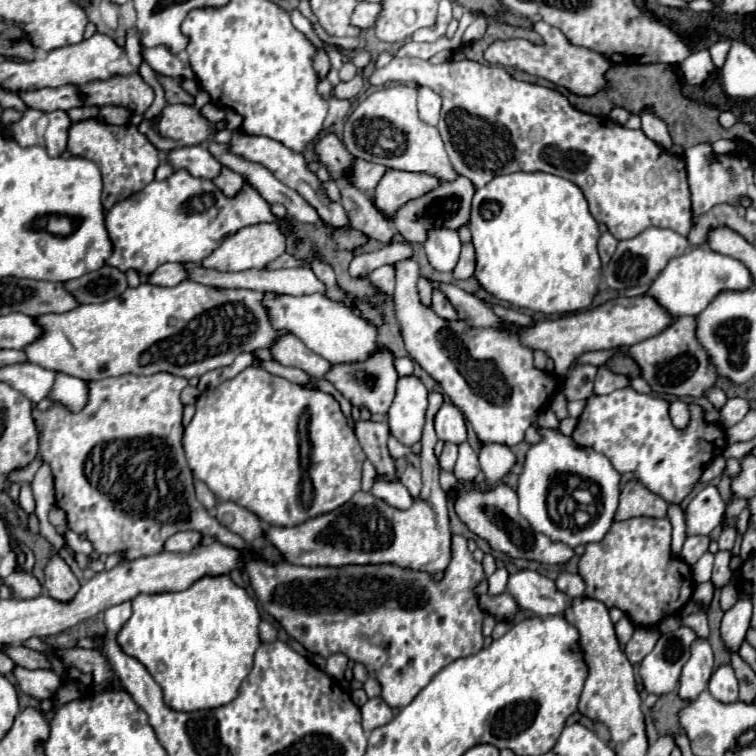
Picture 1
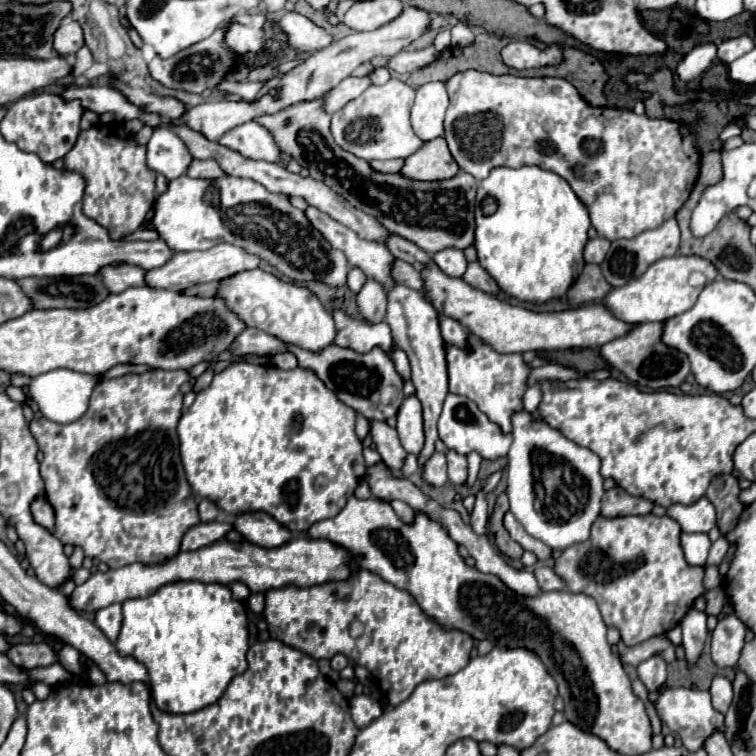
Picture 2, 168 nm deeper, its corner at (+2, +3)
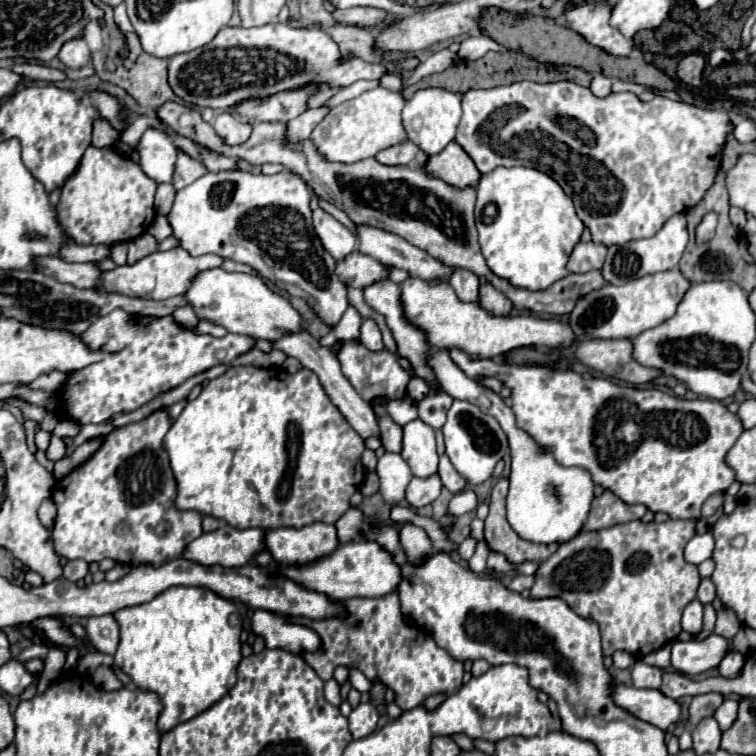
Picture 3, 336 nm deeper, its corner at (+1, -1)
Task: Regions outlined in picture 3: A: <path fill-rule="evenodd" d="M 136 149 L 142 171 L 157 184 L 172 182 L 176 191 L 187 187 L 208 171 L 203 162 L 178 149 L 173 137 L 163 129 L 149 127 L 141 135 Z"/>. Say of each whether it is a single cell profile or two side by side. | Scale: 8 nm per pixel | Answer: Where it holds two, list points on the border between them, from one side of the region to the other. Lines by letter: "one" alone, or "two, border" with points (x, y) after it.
A: two, border (177, 147), (174, 164), (172, 181)

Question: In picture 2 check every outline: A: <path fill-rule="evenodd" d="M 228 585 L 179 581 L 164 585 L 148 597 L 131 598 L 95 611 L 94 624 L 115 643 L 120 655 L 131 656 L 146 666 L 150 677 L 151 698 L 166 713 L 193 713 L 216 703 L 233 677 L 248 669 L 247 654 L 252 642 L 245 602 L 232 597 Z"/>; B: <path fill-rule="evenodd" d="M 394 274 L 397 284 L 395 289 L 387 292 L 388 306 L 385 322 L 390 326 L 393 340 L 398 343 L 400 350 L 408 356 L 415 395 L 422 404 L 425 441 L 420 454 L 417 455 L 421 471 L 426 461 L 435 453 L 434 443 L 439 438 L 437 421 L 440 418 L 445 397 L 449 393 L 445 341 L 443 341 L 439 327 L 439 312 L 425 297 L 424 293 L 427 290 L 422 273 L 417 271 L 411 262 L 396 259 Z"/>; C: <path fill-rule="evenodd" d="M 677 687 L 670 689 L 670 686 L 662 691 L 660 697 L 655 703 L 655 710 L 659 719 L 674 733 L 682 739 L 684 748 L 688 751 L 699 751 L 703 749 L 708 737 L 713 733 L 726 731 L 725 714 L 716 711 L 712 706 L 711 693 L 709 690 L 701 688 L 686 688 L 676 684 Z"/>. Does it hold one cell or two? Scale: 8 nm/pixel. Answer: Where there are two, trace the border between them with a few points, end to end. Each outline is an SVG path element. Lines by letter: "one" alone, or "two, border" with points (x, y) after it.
A: two, border (121, 603), (122, 620), (115, 642)
B: two, border (397, 284), (405, 284), (423, 293)
C: one

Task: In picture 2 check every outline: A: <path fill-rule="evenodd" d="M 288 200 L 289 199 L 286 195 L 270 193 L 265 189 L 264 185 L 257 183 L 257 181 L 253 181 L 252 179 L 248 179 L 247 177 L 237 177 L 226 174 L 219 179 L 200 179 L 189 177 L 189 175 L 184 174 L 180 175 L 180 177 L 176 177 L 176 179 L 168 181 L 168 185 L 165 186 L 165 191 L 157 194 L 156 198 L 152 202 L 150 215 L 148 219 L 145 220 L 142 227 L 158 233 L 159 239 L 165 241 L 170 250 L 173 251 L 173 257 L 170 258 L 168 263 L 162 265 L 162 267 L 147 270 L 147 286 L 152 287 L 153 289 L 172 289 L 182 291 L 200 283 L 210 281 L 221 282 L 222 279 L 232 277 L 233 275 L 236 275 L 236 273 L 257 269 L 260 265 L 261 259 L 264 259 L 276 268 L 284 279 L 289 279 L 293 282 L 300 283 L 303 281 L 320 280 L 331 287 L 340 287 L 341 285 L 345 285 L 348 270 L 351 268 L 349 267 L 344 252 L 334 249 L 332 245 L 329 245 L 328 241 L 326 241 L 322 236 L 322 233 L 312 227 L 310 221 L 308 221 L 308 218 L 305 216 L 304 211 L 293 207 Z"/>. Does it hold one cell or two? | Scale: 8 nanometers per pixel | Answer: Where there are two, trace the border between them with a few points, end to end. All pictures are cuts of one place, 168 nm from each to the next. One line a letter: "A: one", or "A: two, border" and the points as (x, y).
A: two, border (173, 253), (205, 249), (218, 242), (231, 242), (257, 254), (261, 258)

